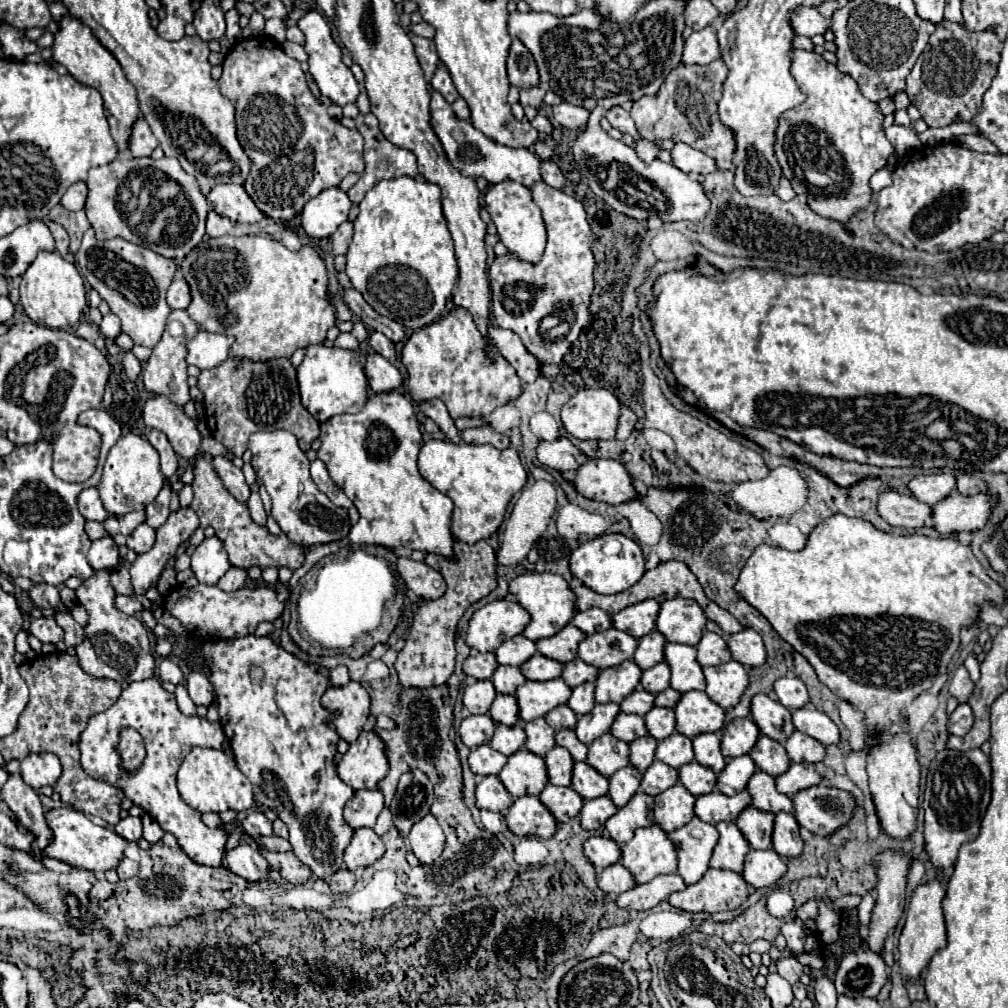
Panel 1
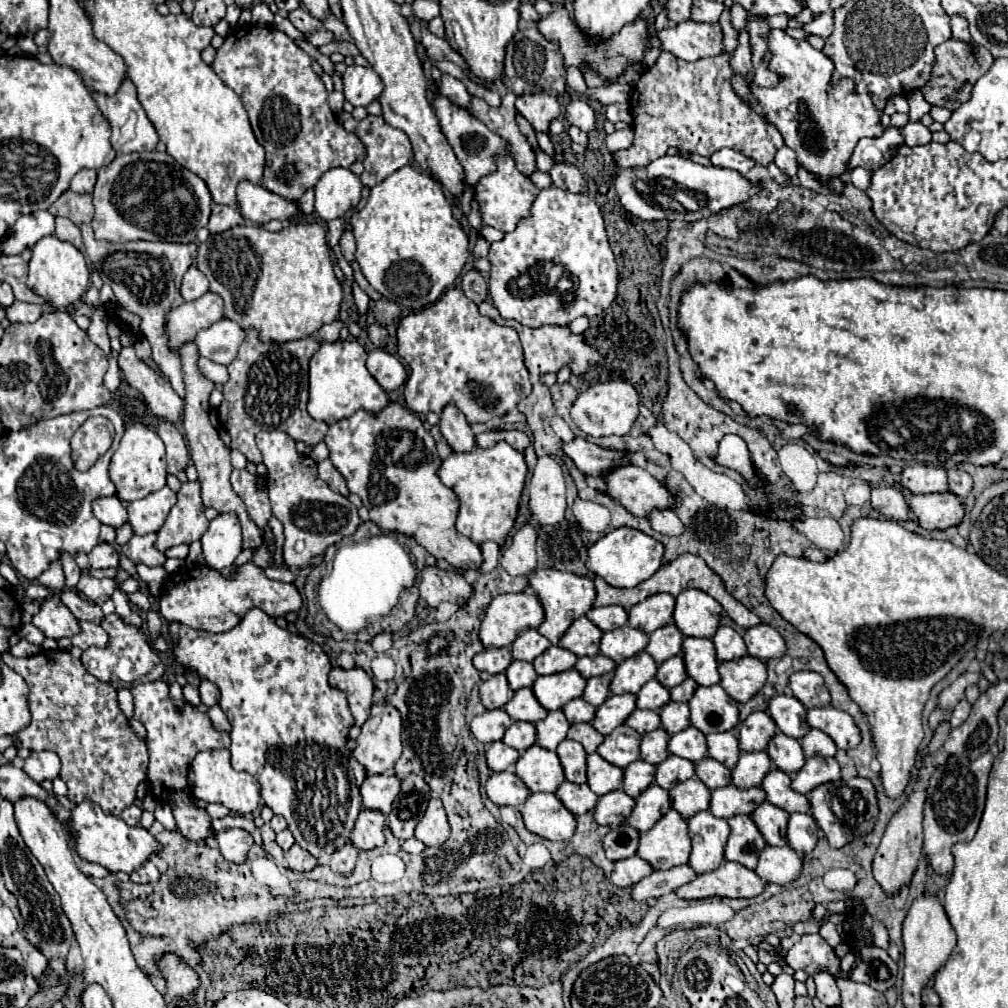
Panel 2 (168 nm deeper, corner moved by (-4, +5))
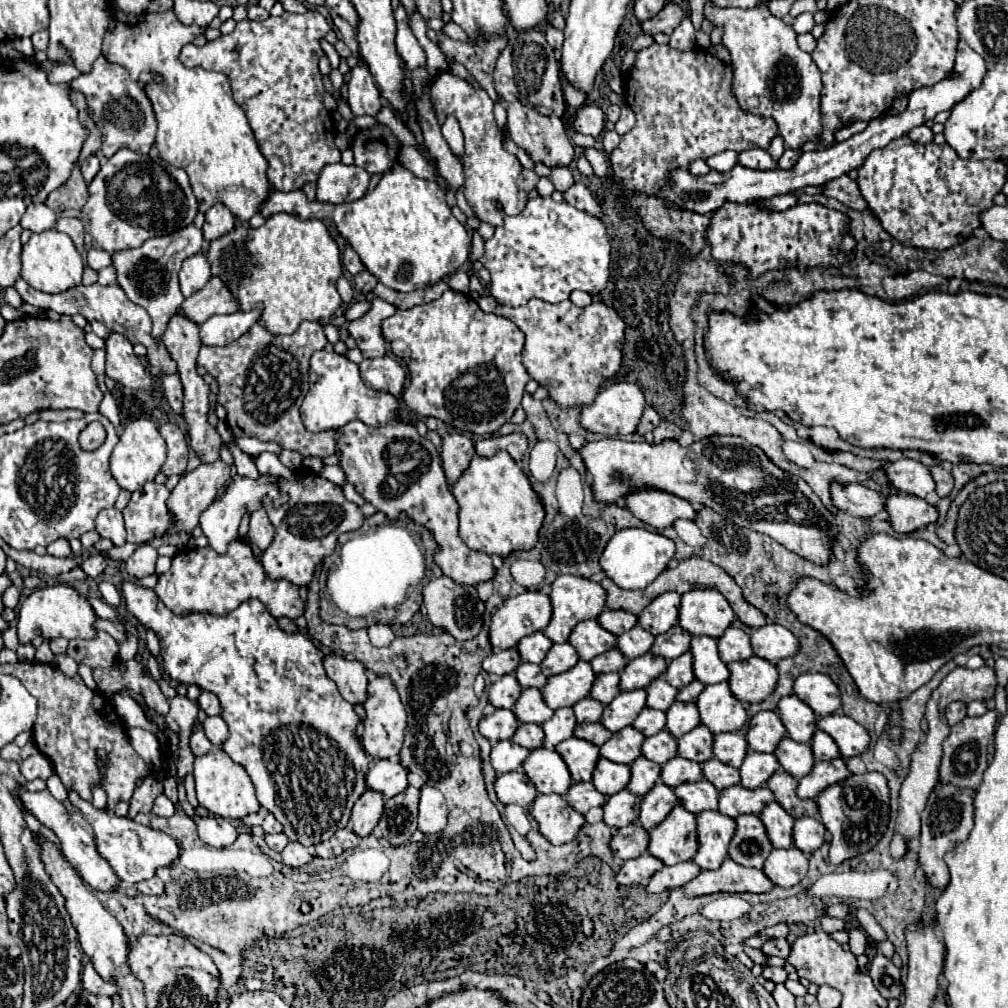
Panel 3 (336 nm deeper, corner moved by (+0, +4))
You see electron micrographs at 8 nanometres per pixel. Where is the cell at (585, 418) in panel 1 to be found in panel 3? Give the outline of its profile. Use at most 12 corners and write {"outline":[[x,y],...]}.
{"outline":[[612,382],[578,420],[588,432],[636,430],[644,396],[636,384]]}

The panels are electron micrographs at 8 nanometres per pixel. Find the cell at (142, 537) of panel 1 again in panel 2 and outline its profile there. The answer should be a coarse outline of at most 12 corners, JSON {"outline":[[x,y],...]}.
{"outline":[[154,533],[134,535],[120,547],[136,565],[162,567],[166,555],[154,547]]}

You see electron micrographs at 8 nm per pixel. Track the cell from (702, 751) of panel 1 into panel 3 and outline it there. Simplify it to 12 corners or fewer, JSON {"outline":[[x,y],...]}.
{"outline":[[740,732],[714,736],[720,762],[740,768],[748,742]]}

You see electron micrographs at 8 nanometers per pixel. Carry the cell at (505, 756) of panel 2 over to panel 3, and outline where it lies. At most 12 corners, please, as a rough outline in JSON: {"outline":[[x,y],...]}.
{"outline":[[510,740],[492,746],[498,774],[518,770],[530,750]]}

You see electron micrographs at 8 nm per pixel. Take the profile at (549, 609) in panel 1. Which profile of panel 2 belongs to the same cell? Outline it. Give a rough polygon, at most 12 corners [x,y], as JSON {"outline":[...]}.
{"outline":[[538,569],[530,587],[546,619],[538,631],[556,645],[592,609],[590,577]]}

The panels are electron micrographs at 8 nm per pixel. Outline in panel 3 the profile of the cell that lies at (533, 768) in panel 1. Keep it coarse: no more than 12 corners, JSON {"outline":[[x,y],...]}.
{"outline":[[532,750],[522,768],[540,794],[564,794],[570,772],[556,750]]}

